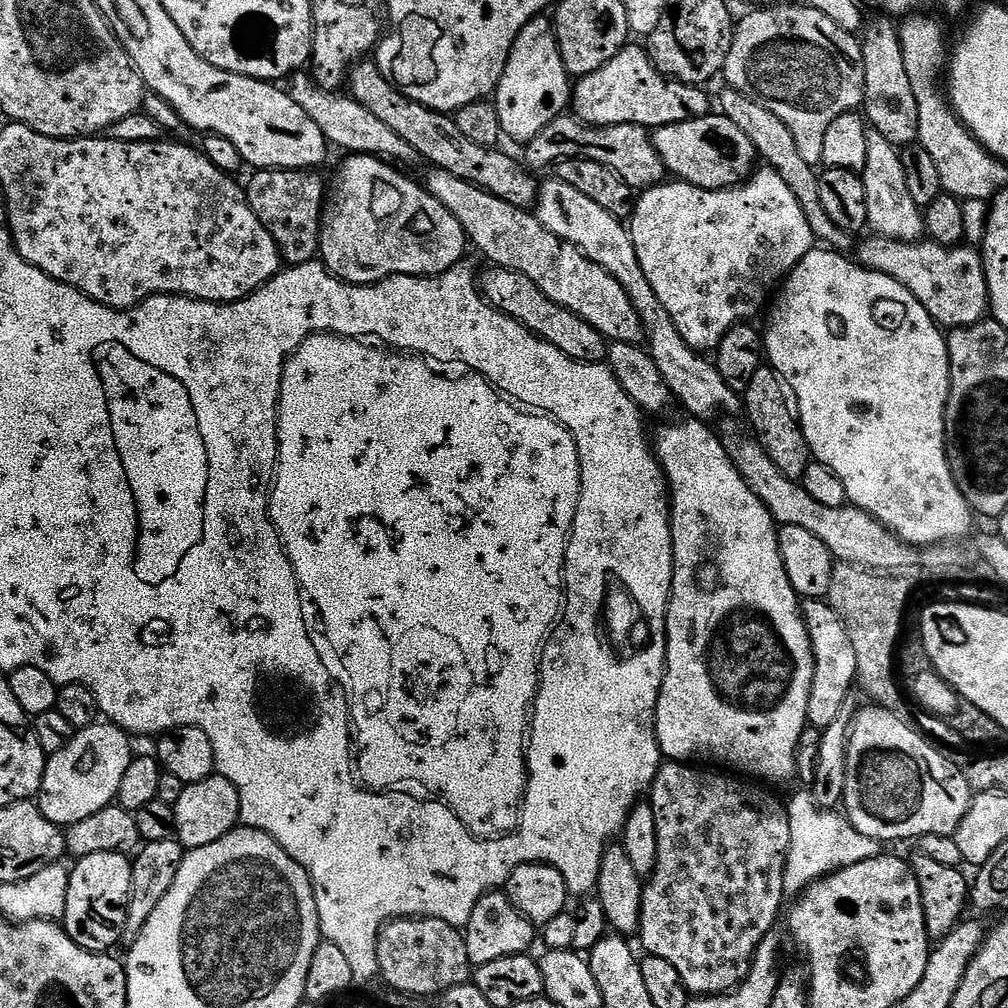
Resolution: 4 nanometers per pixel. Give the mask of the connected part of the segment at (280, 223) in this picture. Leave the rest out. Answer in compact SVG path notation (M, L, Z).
M303 168L260 170L246 184L248 204L276 243L285 265L306 264L317 259L320 250L320 217L326 207L326 184L318 184L321 173Z

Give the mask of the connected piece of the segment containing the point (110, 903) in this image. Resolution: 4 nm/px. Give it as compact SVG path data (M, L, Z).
M90 854L79 857L68 873L68 893L62 927L78 946L105 954L124 938L128 903L132 893L132 860L114 854Z

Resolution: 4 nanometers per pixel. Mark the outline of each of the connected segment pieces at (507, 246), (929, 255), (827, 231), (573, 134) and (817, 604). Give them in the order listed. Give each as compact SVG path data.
M436 170L431 174L433 176L426 181L428 191L435 196L439 204L446 206L446 210L450 210L450 214L454 214L454 218L458 218L471 247L473 244L489 260L489 265L508 268L518 274L526 274L526 278L530 278L530 282L534 282L534 286L538 286L538 290L542 294L546 294L546 298L550 298L558 306L562 306L566 310L578 314L586 322L590 322L590 326L594 326L594 330L598 330L609 342L620 341L639 345L645 339L644 326L632 305L631 298L623 286L605 268L598 266L590 258L586 258L572 244L560 240L553 232L546 230L542 226L542 222L536 219L531 211L510 206L510 202L485 192L483 188L476 188L470 182L449 172Z
M871 238L860 250L858 260L863 267L881 272L894 282L906 286L918 302L922 302L930 318L941 329L965 328L985 319L989 311L988 283L984 278L984 263L979 251L969 246L942 248L931 242L899 242Z
M725 87L723 91L724 93L720 96L719 111L726 118L730 118L730 122L734 122L734 126L738 126L738 130L742 130L742 134L746 134L746 138L750 138L750 142L756 146L757 157L763 163L765 160L768 163L765 165L771 171L777 172L782 178L782 182L786 182L790 194L794 194L794 198L798 200L804 211L813 237L829 249L841 254L851 253L853 233L834 226L834 222L830 222L830 214L826 214L826 210L822 210L822 198L818 198L820 178L817 169L806 163L802 159L802 154L798 154L798 142L794 142L786 122L782 122L782 118L778 118L778 114L770 114L770 110L766 110L766 106L758 106L758 102L746 98L733 88Z
M561 114L557 116L554 122L547 124L533 140L527 141L525 148L528 149L525 150L523 159L526 161L527 167L532 170L544 168L547 164L555 166L561 160L581 159L598 162L602 166L606 166L614 175L622 178L622 182L630 185L633 190L655 188L657 185L665 183L666 180L666 169L658 154L653 137L650 135L649 129L642 128L638 124L615 124L605 128L597 128L582 124L571 115Z
M827 599L804 600L802 611L814 650L814 682L810 686L808 719L813 729L823 730L834 722L841 711L842 702L846 702L847 696L854 692L858 680L858 654L854 654L854 642L850 642L844 619L832 609Z

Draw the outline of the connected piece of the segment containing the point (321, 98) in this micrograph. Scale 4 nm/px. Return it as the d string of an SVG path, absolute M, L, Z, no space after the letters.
M296 74L291 77L290 94L294 102L298 102L298 106L302 106L302 110L306 110L310 118L314 118L314 122L318 122L318 130L322 130L329 145L336 147L337 144L338 147L345 148L345 153L348 154L379 156L385 161L399 162L401 165L421 163L414 146L410 146L410 142L403 138L398 138L398 134L394 134L394 130L390 130L390 126L386 126L386 122L381 122L375 114L370 114L366 106L362 106L347 95L336 97L331 91L318 87L311 75L304 75Z

